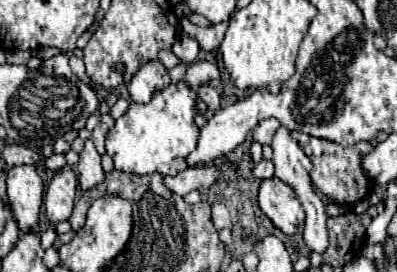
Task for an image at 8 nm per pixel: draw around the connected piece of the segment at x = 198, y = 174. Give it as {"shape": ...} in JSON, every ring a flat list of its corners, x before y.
{"shape":[[190,166,176,176,164,176,164,186,178,196,186,196,190,190,212,186,216,178,220,178,220,172,214,166]]}

